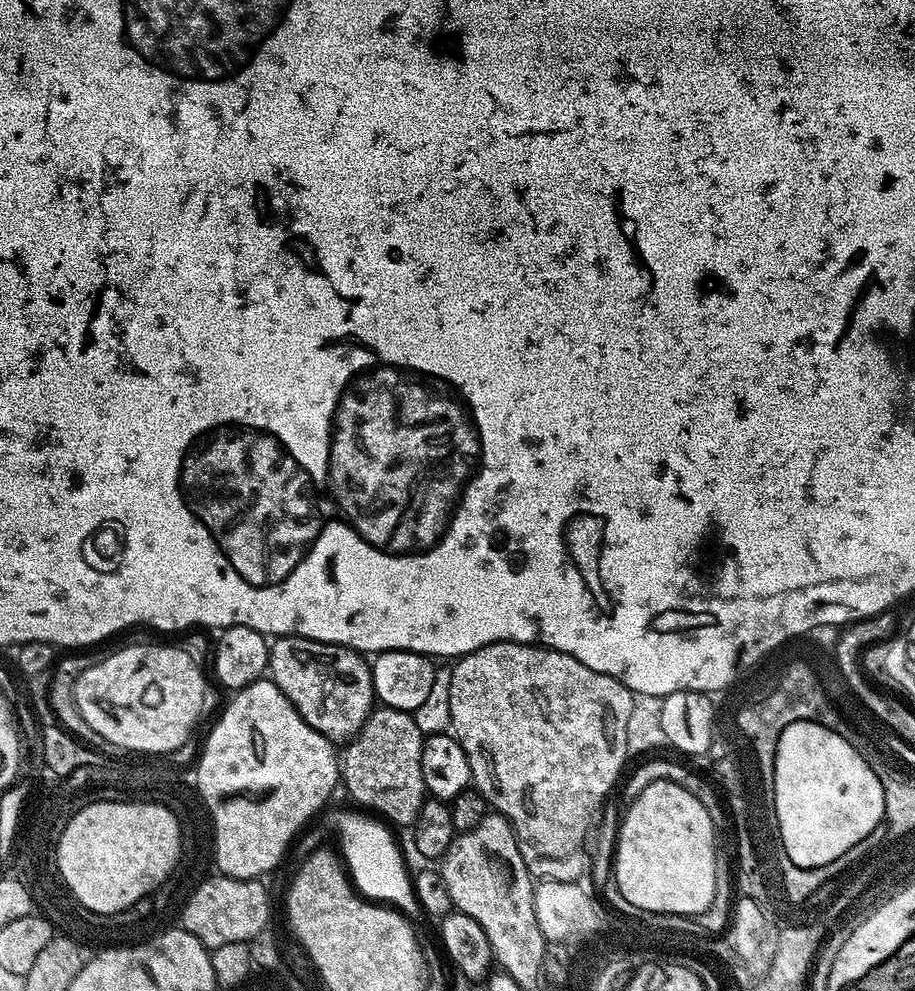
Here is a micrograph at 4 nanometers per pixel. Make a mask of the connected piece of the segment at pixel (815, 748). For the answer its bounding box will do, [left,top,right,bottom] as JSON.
[776,720,881,867]

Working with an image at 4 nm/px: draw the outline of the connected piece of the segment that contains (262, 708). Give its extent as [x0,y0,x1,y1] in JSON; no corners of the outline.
[198,678,342,860]

